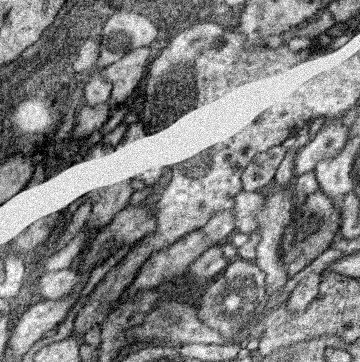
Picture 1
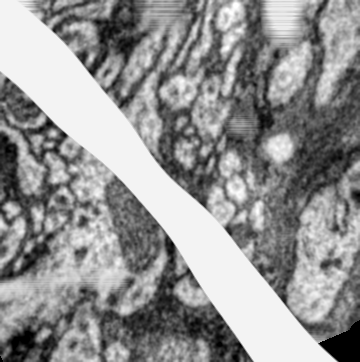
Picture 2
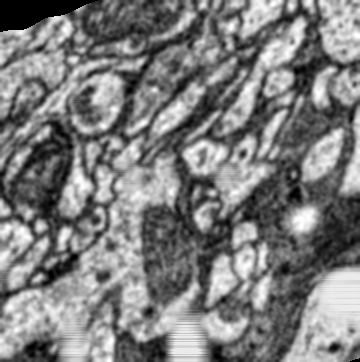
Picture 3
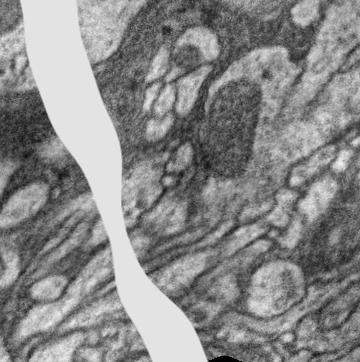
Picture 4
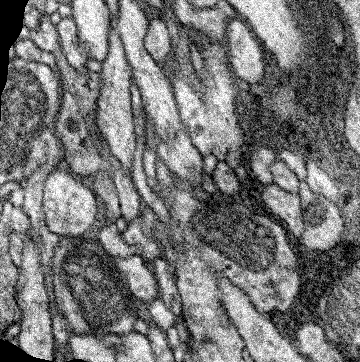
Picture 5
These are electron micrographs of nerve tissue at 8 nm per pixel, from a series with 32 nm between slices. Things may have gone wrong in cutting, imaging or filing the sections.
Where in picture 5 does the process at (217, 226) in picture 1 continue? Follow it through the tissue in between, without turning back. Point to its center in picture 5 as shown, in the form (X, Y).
(129, 201)

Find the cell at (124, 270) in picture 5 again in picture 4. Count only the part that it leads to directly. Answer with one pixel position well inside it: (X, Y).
(320, 193)

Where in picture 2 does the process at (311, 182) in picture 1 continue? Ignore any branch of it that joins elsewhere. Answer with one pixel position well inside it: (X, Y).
(11, 208)

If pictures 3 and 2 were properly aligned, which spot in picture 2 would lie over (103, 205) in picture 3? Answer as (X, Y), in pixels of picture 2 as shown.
(65, 185)

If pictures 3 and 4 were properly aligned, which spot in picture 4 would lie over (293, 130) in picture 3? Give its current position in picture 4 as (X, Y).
(47, 237)

